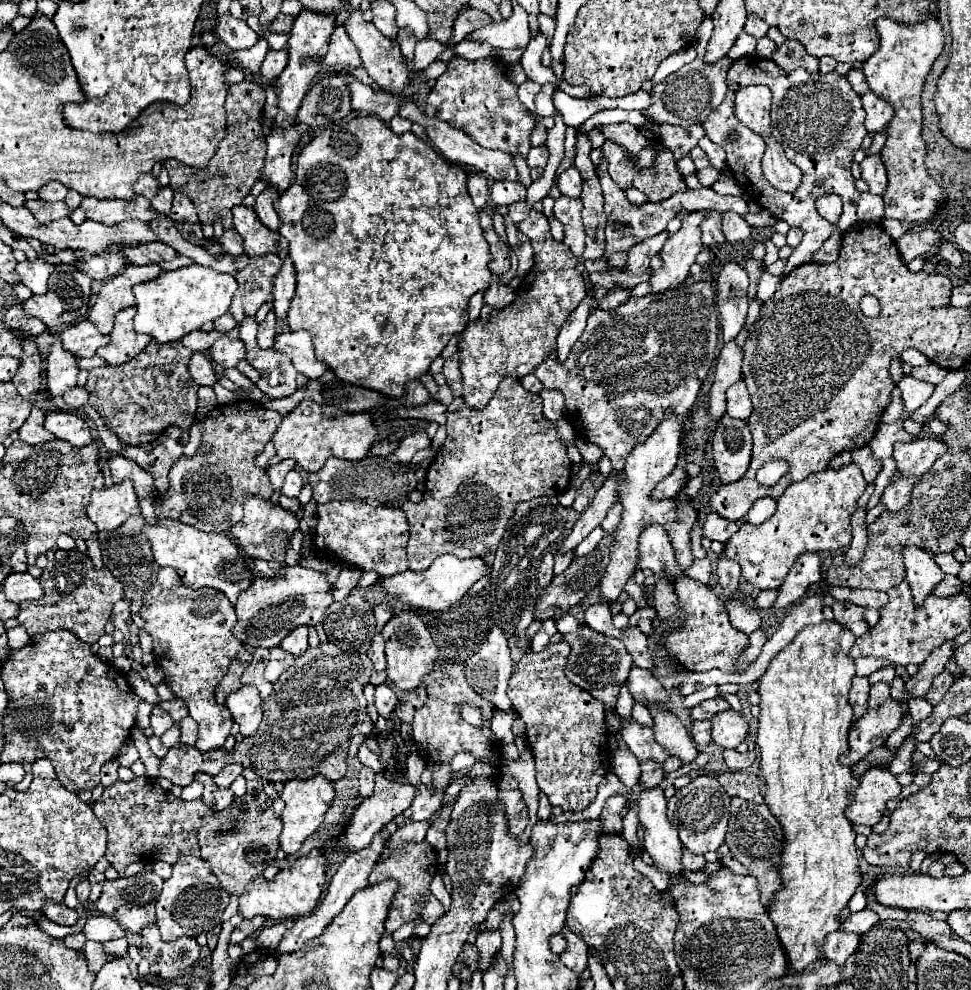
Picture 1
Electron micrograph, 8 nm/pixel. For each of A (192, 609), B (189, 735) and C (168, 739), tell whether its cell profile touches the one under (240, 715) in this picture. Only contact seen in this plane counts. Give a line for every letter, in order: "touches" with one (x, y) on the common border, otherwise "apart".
A: touches (229, 712)
B: apart
C: apart

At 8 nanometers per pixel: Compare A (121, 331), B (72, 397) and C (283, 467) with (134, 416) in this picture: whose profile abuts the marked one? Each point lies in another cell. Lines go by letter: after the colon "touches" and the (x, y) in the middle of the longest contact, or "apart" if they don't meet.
A: touches (132, 358)
B: touches (88, 394)
C: apart

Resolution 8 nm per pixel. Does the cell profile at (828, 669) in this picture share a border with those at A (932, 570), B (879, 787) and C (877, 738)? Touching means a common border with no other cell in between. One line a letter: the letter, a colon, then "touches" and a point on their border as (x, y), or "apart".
A: apart
B: touches (851, 804)
C: touches (848, 749)

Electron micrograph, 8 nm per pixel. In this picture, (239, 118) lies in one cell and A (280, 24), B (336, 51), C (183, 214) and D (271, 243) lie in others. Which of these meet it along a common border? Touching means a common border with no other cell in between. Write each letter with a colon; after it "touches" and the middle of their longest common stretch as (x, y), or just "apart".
A: apart
B: apart
C: touches (191, 202)
D: touches (231, 214)

